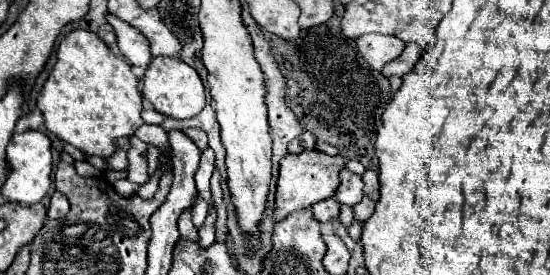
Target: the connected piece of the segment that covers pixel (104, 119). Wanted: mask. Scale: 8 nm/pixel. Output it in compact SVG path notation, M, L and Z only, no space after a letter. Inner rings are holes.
M76 29L72 31L58 47L58 61L48 75L44 89L38 95L38 109L44 115L44 125L50 133L54 133L58 139L78 147L86 155L98 155L98 157L110 157L116 149L114 141L118 137L130 137L138 131L138 127L144 123L142 113L142 95L138 91L138 79L132 75L130 65L114 55L106 43L100 41L100 37L92 31Z

